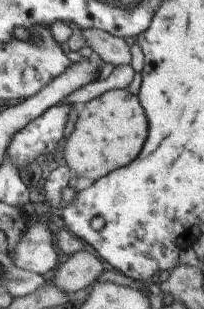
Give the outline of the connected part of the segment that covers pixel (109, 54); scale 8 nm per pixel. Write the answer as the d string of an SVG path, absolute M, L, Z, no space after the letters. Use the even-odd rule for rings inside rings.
M80 29L80 32L86 45L102 59L102 62L112 63L114 66L130 63L130 48L122 38L96 29Z

